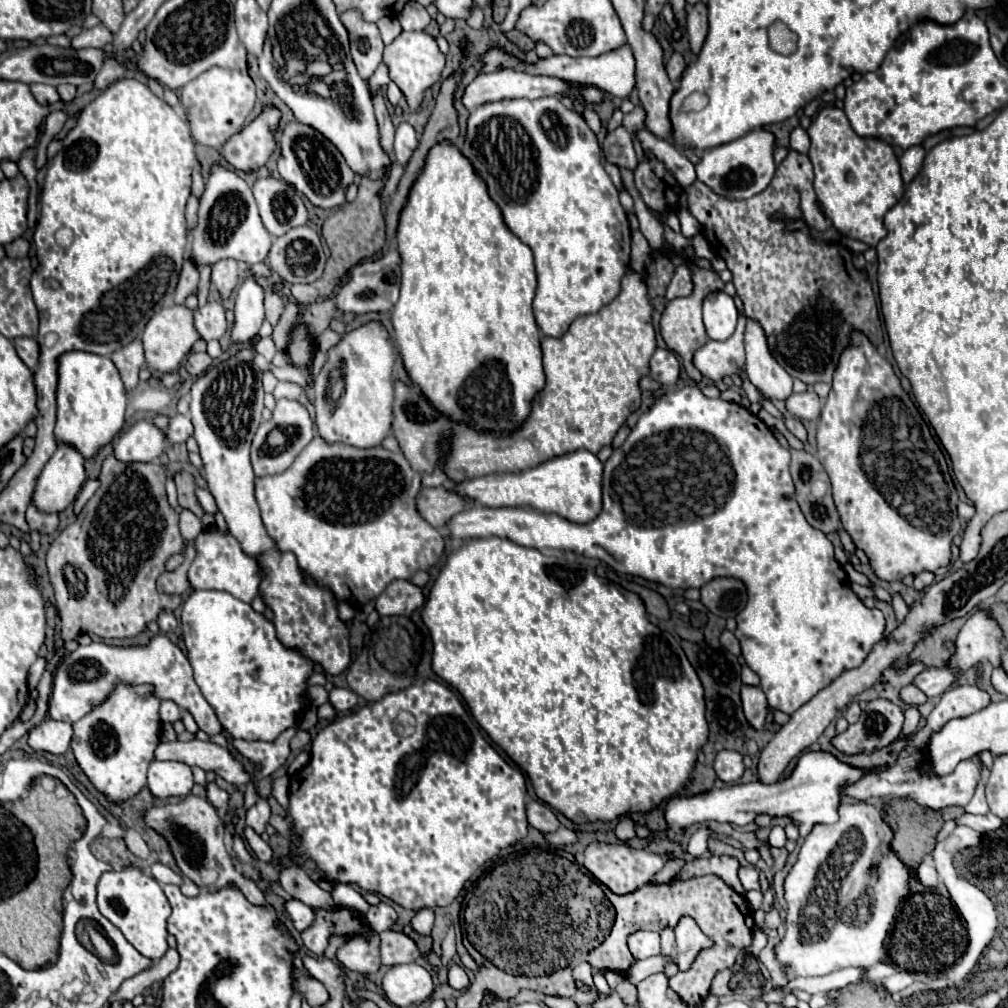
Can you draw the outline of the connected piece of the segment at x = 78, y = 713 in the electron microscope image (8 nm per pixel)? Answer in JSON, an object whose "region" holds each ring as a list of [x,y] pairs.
{"region":[[[156,635],[146,645],[134,645],[134,647],[112,647],[106,643],[90,643],[90,645],[78,645],[72,653],[66,653],[64,659],[58,663],[54,671],[52,681],[52,695],[48,701],[48,715],[52,719],[60,719],[66,723],[76,723],[80,717],[90,713],[96,705],[100,705],[110,691],[116,687],[116,681],[124,683],[152,683],[154,695],[158,699],[172,699],[178,707],[188,709],[198,727],[206,731],[208,735],[216,735],[222,731],[222,725],[210,707],[210,703],[202,697],[194,677],[192,667],[186,659],[186,655],[180,651],[178,645],[174,645],[168,637]]]}

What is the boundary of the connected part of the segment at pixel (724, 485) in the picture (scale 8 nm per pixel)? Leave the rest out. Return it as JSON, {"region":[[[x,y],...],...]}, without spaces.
{"region":[[[686,385],[682,389],[672,389],[666,395],[662,395],[646,413],[642,413],[642,417],[638,419],[636,427],[630,431],[632,437],[628,435],[628,439],[610,455],[610,459],[604,463],[604,481],[602,481],[602,511],[600,515],[590,521],[590,523],[572,523],[560,515],[546,515],[546,513],[538,513],[532,511],[528,507],[484,507],[484,505],[472,505],[470,509],[466,507],[464,511],[456,513],[446,525],[446,535],[450,539],[466,539],[466,537],[506,537],[518,545],[524,547],[536,547],[536,549],[556,549],[556,551],[574,551],[574,553],[584,553],[590,551],[590,547],[598,547],[604,549],[608,555],[614,557],[612,565],[616,571],[620,573],[630,573],[630,575],[638,575],[644,577],[648,581],[656,581],[662,583],[666,587],[672,589],[688,589],[688,587],[696,587],[700,589],[702,585],[706,585],[710,579],[714,577],[734,577],[734,579],[742,579],[748,587],[748,603],[744,607],[742,613],[738,613],[736,617],[736,637],[742,645],[742,655],[746,659],[746,665],[760,677],[760,687],[766,695],[766,701],[772,709],[784,711],[788,715],[792,715],[798,707],[802,707],[806,701],[810,701],[820,689],[824,689],[832,679],[836,679],[842,671],[846,669],[854,669],[858,667],[866,655],[870,653],[872,645],[878,643],[884,637],[884,629],[886,629],[886,621],[882,611],[878,609],[866,609],[864,603],[852,593],[850,589],[850,581],[844,573],[844,569],[840,567],[840,563],[834,559],[834,549],[832,543],[828,541],[828,537],[814,529],[812,525],[808,525],[808,521],[804,519],[798,503],[788,497],[794,495],[794,485],[792,485],[792,477],[790,477],[790,453],[788,449],[784,449],[776,437],[772,435],[772,431],[764,425],[764,421],[760,421],[754,413],[750,413],[748,409],[744,409],[738,403],[730,403],[730,401],[722,401],[722,399],[710,399],[706,397],[698,385]]]}

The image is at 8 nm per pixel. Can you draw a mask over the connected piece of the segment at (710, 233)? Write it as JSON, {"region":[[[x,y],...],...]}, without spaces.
{"region":[[[790,149],[768,189],[750,199],[722,199],[704,183],[694,183],[686,189],[688,211],[702,225],[702,233],[712,243],[712,249],[724,257],[736,293],[744,303],[746,317],[756,319],[764,327],[772,357],[794,379],[808,385],[832,381],[838,357],[850,343],[852,329],[864,331],[874,345],[882,343],[884,335],[868,275],[856,271],[842,247],[808,239],[808,227],[786,233],[784,223],[770,217],[772,213],[782,213],[788,219],[802,217],[796,187],[798,183],[812,183],[812,179],[814,173],[808,155]]]}

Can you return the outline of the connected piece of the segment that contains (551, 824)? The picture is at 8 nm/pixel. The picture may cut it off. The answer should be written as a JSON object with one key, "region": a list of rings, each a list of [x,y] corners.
{"region":[[[538,801],[526,803],[526,815],[528,815],[528,823],[538,831],[556,831],[560,827],[554,811],[546,803],[538,803]]]}

